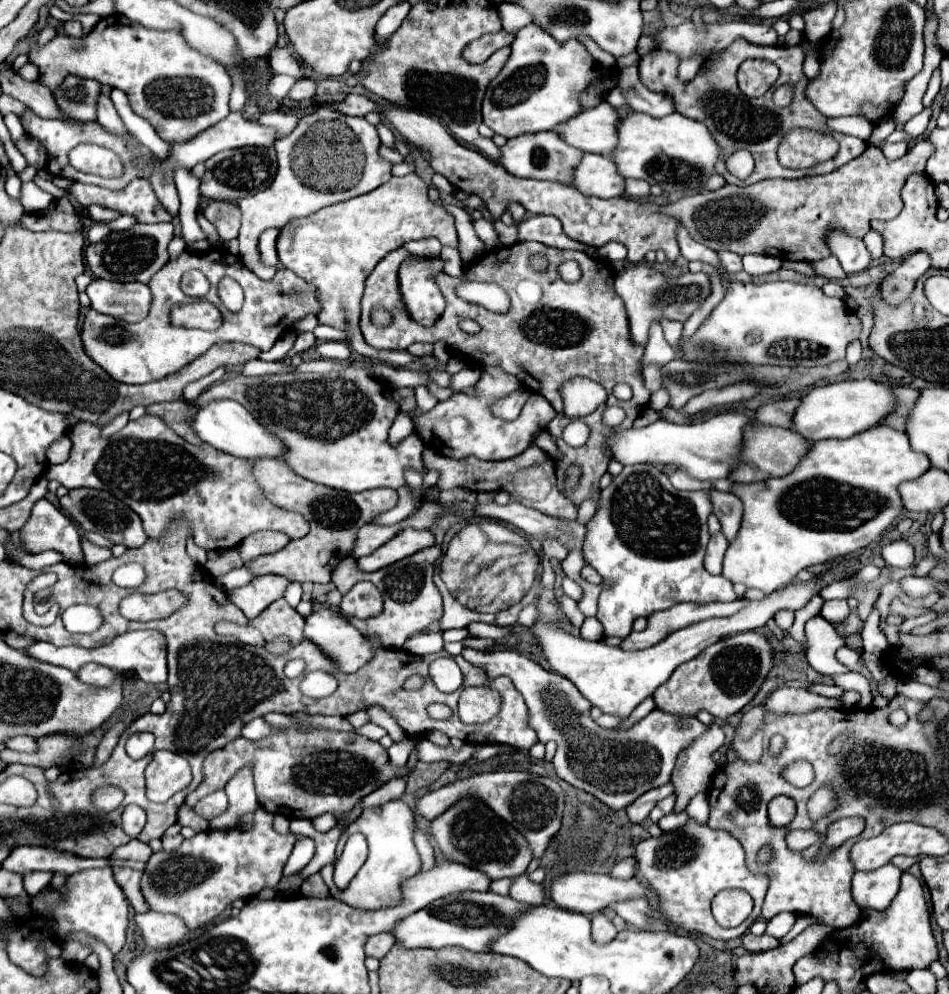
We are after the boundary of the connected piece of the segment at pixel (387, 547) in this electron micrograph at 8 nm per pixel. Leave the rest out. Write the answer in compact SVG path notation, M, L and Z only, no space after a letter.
M405 527L397 533L397 537L393 537L385 545L381 545L381 549L373 551L373 555L357 559L357 569L359 571L377 571L377 569L383 569L425 547L431 547L431 545L435 545L435 539L429 531Z

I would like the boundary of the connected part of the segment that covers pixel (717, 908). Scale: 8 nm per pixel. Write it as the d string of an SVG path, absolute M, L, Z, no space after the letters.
M721 891L713 899L713 917L721 927L737 927L749 917L751 903L745 891Z

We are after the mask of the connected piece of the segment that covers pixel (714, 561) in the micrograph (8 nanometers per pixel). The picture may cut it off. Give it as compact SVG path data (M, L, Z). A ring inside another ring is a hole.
M717 533L709 539L709 545L707 545L707 553L705 553L705 569L711 573L711 575L719 575L721 573L721 561L723 561L723 555L727 551L727 541L723 537L723 533Z

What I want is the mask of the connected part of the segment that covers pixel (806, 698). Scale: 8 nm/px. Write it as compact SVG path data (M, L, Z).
M775 689L769 699L765 701L765 711L775 715L791 715L791 713L811 713L817 707L841 707L841 705L855 705L859 701L857 691L845 691L839 699L827 699L807 689Z

